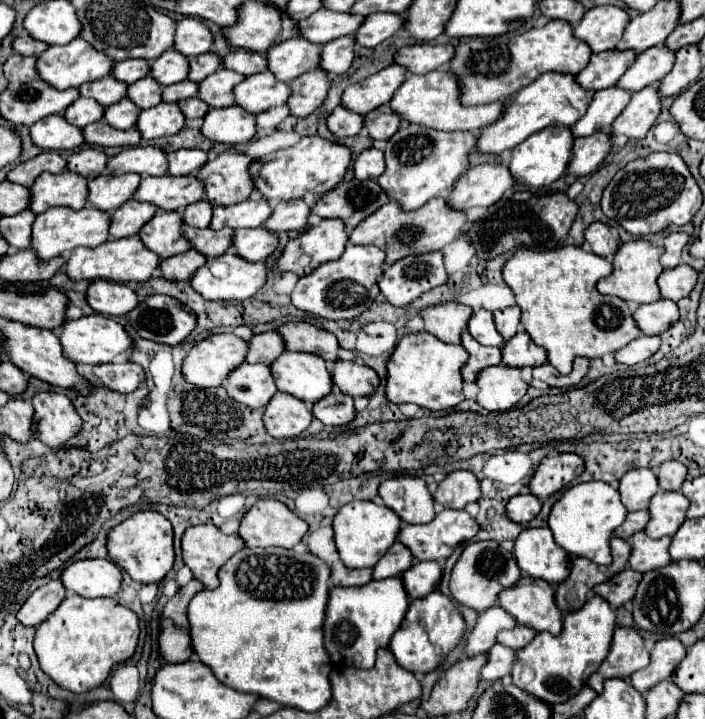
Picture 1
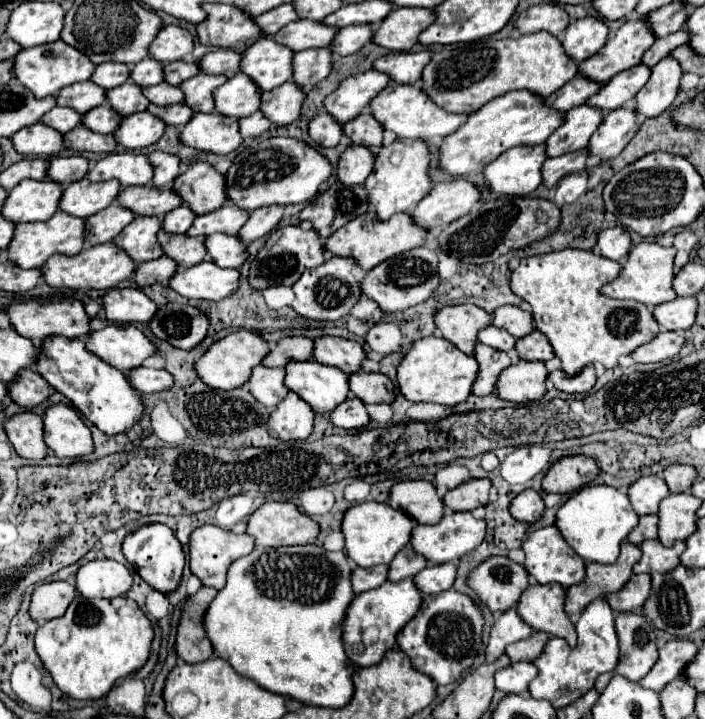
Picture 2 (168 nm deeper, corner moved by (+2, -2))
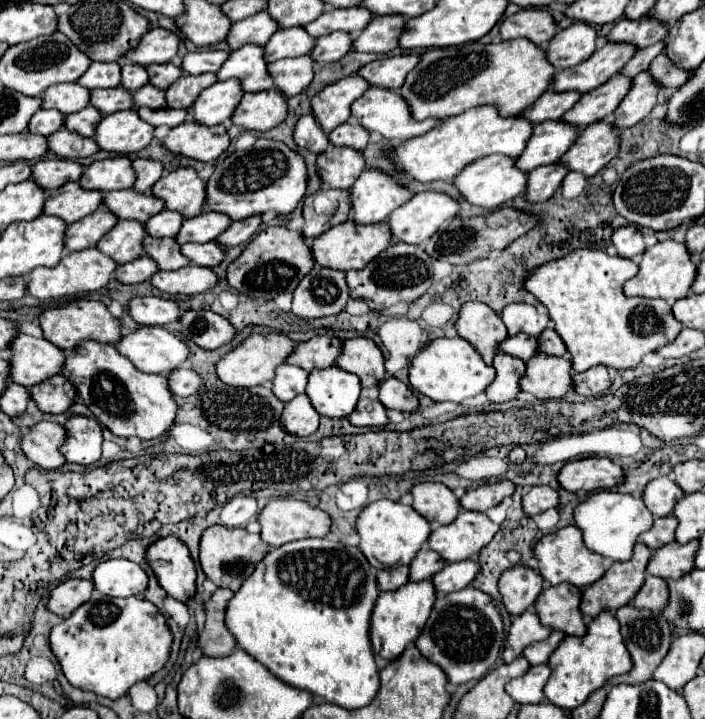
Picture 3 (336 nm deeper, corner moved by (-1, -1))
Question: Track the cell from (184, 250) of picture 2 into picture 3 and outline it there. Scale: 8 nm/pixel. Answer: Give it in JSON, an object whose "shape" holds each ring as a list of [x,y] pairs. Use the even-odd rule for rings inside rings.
{"shape":[[[149,235],[143,237],[143,251],[151,257],[161,271],[175,271],[189,265],[189,259],[181,255],[179,243],[175,239],[153,239]]]}

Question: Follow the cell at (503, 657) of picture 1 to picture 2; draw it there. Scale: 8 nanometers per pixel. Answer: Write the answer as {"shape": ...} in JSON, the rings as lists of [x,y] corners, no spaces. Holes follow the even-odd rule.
{"shape":[[[512,662],[494,674],[494,682],[496,682],[496,688],[506,694],[510,692],[520,694],[528,690],[528,682],[534,676],[536,676],[536,668],[532,662]]]}

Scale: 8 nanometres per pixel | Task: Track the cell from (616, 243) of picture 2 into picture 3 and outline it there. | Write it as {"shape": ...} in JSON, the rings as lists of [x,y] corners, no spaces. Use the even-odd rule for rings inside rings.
{"shape":[[[627,225],[627,227],[619,227],[613,237],[611,237],[613,245],[617,247],[617,253],[621,257],[629,257],[633,259],[635,255],[641,255],[645,251],[645,243],[643,243],[643,235],[637,227]]]}

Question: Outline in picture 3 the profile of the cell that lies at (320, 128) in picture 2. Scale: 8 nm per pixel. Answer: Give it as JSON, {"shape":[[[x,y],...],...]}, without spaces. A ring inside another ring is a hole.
{"shape":[[[313,115],[299,117],[299,121],[295,123],[295,129],[293,129],[293,139],[295,139],[297,147],[307,149],[311,153],[321,153],[321,151],[325,151],[325,147],[329,147],[327,133],[323,133],[321,127],[317,127]]]}

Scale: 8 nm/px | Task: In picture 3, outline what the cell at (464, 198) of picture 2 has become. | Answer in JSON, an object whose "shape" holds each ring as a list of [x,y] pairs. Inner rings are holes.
{"shape":[[[425,191],[413,195],[405,205],[397,207],[389,217],[389,229],[393,241],[403,241],[409,245],[419,245],[429,239],[445,221],[457,215],[457,201],[445,193]]]}

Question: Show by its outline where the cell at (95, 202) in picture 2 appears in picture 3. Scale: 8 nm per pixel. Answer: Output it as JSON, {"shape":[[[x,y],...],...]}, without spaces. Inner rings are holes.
{"shape":[[[65,183],[57,191],[51,191],[43,205],[43,215],[55,215],[67,225],[87,217],[101,207],[101,195],[97,191],[85,191],[79,183]]]}

